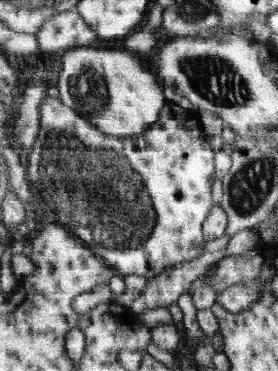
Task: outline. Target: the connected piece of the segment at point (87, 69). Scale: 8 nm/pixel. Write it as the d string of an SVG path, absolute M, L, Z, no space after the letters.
M83 46L60 53L60 71L57 77L58 98L74 109L80 117L84 117L109 136L125 138L146 132L152 124L160 120L163 107L168 103L164 97L164 87L157 75L144 69L140 56L133 51L109 49L100 50Z

